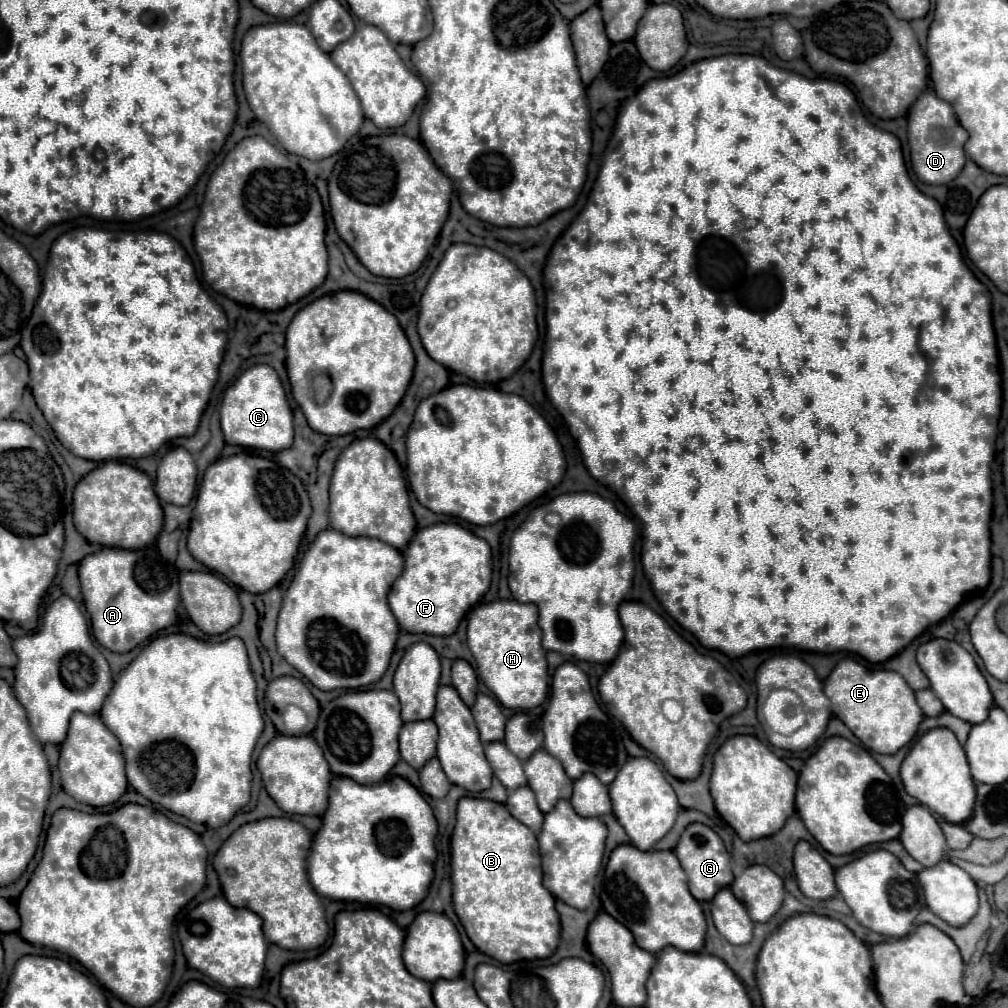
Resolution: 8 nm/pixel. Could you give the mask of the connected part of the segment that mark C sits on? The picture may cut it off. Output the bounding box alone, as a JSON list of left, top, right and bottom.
[220,364,294,452]

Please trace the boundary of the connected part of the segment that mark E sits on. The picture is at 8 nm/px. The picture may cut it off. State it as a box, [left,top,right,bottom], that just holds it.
[824,660,924,754]

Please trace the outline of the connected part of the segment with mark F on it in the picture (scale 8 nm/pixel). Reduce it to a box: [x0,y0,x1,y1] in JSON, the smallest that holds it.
[388,524,492,636]

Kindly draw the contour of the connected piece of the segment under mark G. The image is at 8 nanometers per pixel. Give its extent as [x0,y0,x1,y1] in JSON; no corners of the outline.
[674,824,734,902]

